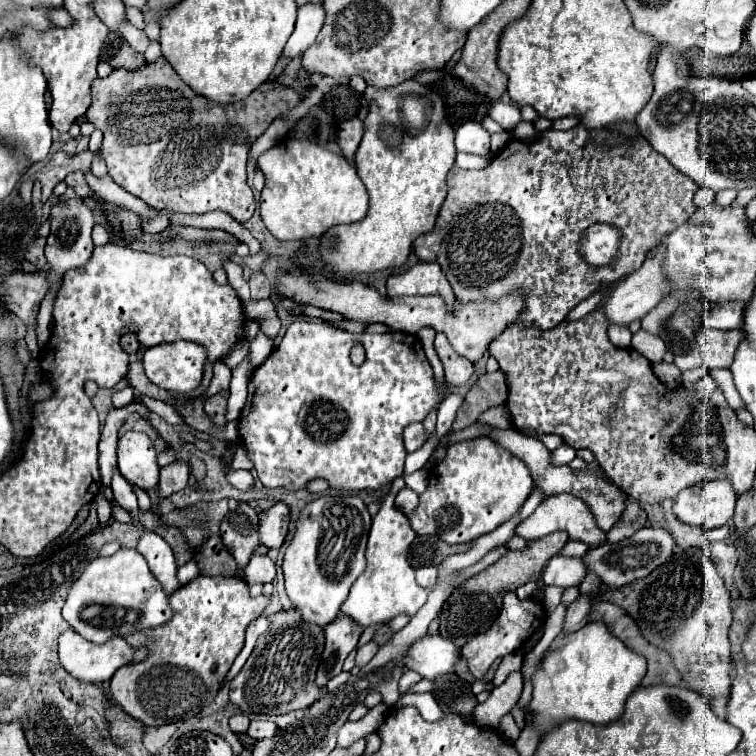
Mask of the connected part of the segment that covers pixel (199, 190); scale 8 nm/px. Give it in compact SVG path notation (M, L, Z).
M164 57L146 63L138 71L114 69L108 77L92 83L92 105L86 111L86 121L102 131L102 157L110 177L146 205L164 211L202 215L222 209L234 219L250 219L256 201L246 183L246 159L252 143L268 129L268 125L288 109L298 105L298 93L276 81L266 81L252 95L234 103L214 103L194 93Z

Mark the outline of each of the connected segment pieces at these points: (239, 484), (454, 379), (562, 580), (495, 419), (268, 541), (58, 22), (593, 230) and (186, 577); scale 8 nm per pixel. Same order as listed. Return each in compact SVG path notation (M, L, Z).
M230 469L226 477L228 477L228 481L230 481L236 489L240 489L240 491L250 491L250 489L254 489L254 479L252 479L250 471L234 471L234 469Z
M436 333L434 349L436 349L436 353L438 353L438 357L440 357L442 365L444 365L444 377L446 377L446 381L448 381L450 385L454 385L454 387L468 383L474 365L472 365L468 359L464 359L462 355L458 355L458 353L450 347L446 335Z
M554 555L546 569L544 569L544 583L546 585L558 585L558 587L572 587L580 585L586 575L586 567L580 557L566 557L566 555Z
M506 405L500 407L492 407L484 413L480 413L478 423L486 423L490 427L498 427L498 429L514 429L514 423L510 419L510 411Z
M274 503L268 511L260 515L260 543L268 549L280 549L288 533L288 521L288 507L284 503Z
M60 7L60 9L50 9L50 11L46 13L46 17L48 17L56 27L68 27L68 25L72 23L72 21L70 21L72 17L70 17L68 11L62 9L62 7Z
M592 225L582 235L580 253L590 265L596 265L596 267L608 265L616 257L618 239L620 239L620 233L612 225Z
M190 561L190 563L186 563L184 567L178 569L178 581L182 585L188 583L188 581L192 581L194 577L198 577L198 565L196 565L196 561Z

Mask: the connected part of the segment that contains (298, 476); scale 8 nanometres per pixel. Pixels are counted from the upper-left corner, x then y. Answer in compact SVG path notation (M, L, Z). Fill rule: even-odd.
M296 321L288 327L284 339L280 341L280 347L272 351L272 355L266 359L266 389L262 389L260 383L248 383L248 401L246 401L246 409L242 409L240 419L238 419L238 433L240 433L240 441L250 457L250 461L256 467L258 479L262 481L264 487L276 489L276 487L284 487L288 491L298 491L304 489L312 479L326 479L330 481L330 485L334 489L346 489L346 491L362 491L362 489L380 489L384 485L390 485L396 477L402 475L404 471L405 459L407 451L405 449L402 431L408 423L426 419L426 415L436 407L436 403L442 403L448 395L450 395L450 385L442 383L442 391L434 379L434 371L424 355L422 343L416 335L410 333L362 333L362 335L352 335L340 329L334 329L326 323L310 323L310 321ZM354 343L362 343L364 351L366 351L366 361L362 365L354 365L350 361L350 349L354 347Z

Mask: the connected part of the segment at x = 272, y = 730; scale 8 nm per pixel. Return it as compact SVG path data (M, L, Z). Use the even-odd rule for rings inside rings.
M252 719L246 733L248 733L248 737L252 737L252 739L266 739L266 737L274 737L274 735L278 733L278 727L276 727L276 723L272 723L272 721Z

